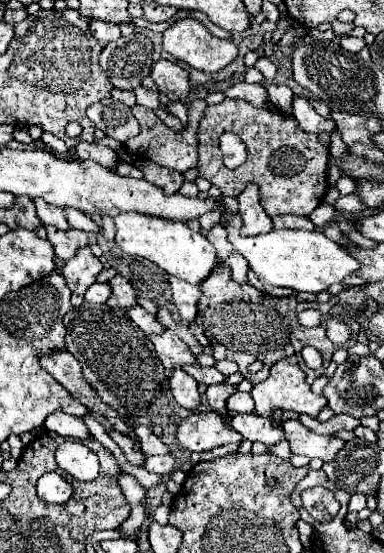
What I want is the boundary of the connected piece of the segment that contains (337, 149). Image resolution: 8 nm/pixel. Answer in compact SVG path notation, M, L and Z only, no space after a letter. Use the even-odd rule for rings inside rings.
M335 131L335 133L331 135L331 155L337 157L337 161L339 161L339 159L345 155L345 151L347 151L347 147L341 143L339 131Z

